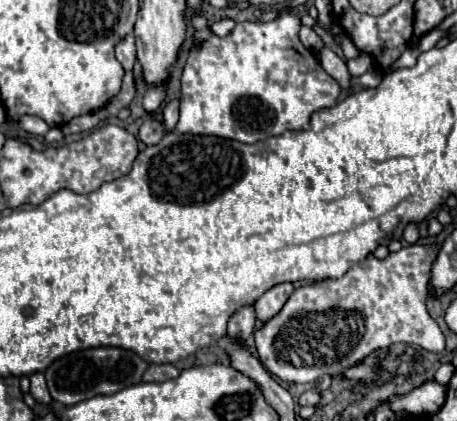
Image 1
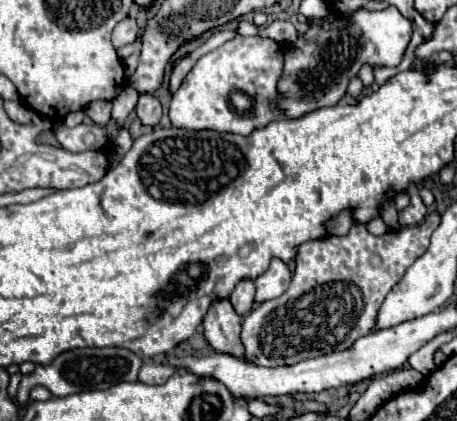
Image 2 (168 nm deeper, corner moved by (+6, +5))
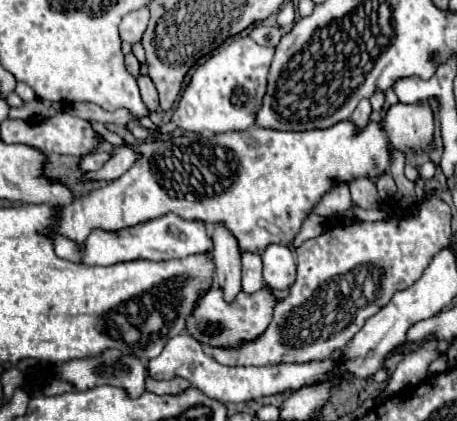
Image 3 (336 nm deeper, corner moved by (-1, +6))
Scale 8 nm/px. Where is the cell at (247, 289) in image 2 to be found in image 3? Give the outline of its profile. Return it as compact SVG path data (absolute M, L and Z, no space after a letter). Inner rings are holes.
M246 250L242 254L242 288L244 292L252 294L264 286L262 280L262 258L260 254L252 254Z

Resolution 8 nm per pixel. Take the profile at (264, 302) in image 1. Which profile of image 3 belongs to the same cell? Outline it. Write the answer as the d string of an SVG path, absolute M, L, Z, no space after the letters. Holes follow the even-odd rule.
M270 244L262 252L264 260L264 282L274 290L282 290L296 280L296 262L292 250L284 244Z

